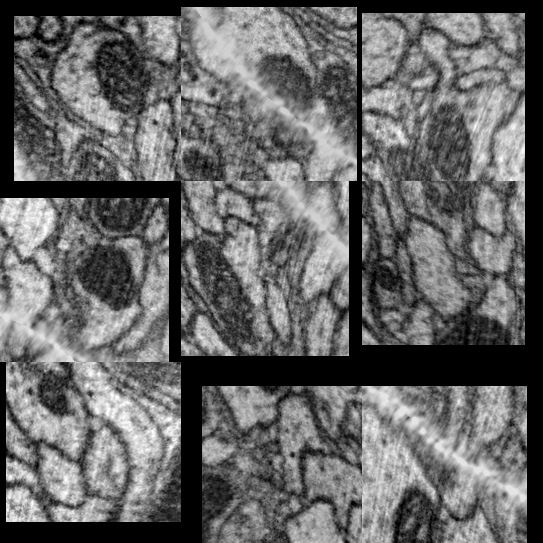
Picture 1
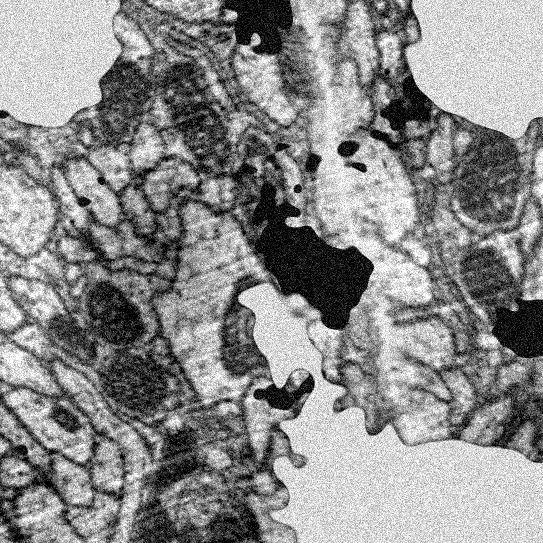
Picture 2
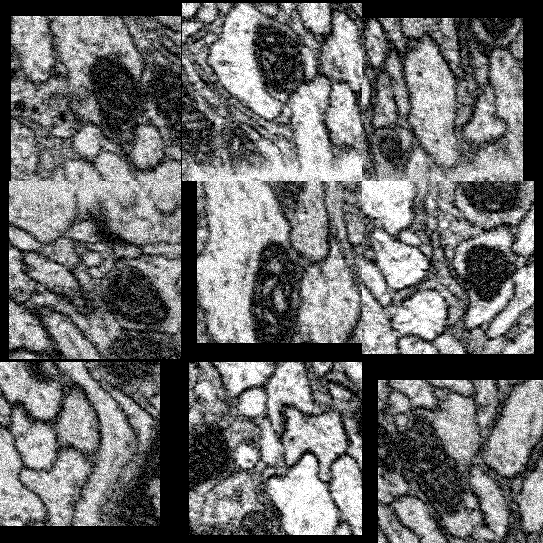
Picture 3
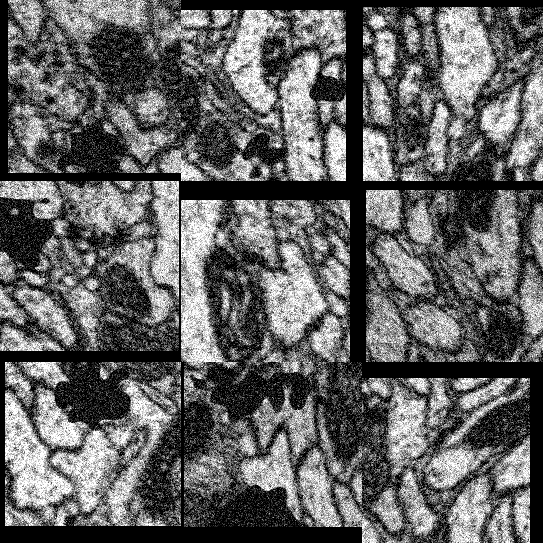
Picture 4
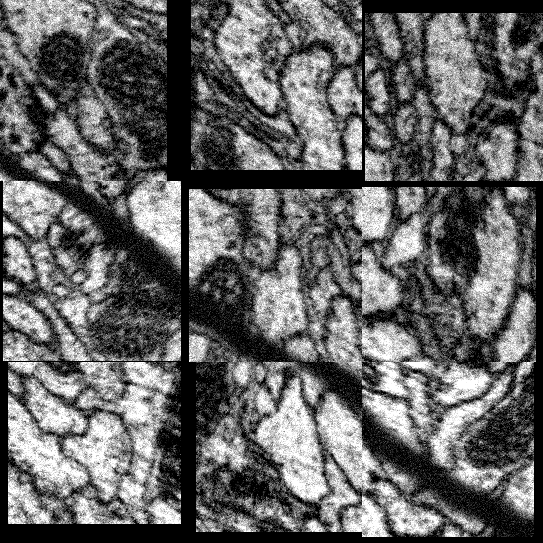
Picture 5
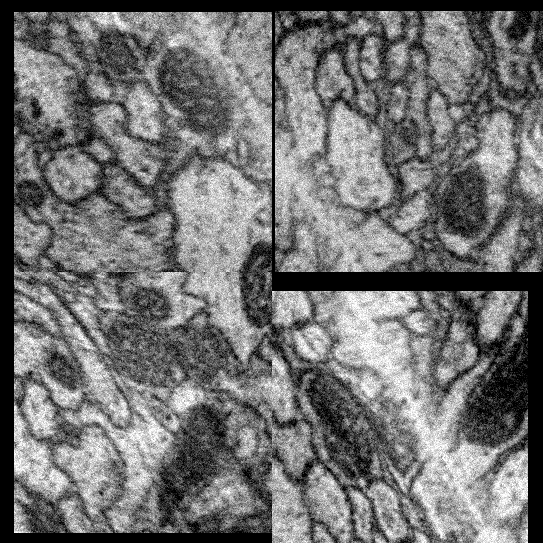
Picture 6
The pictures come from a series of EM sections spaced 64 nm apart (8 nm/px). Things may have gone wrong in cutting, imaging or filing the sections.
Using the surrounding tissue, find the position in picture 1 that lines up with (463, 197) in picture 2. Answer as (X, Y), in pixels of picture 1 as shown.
(95, 211)

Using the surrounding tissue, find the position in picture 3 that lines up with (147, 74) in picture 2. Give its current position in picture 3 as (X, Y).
(142, 85)

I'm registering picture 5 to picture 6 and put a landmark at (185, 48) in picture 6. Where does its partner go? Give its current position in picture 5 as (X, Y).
(124, 35)

